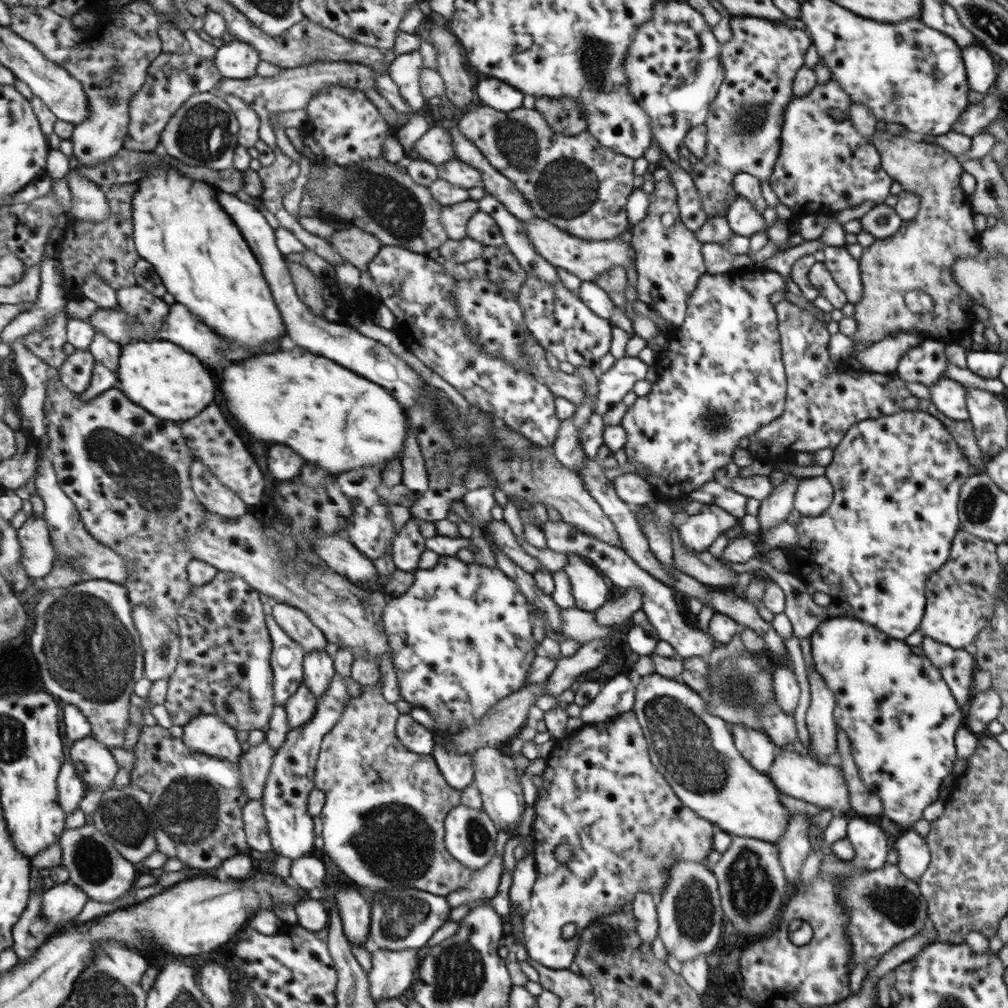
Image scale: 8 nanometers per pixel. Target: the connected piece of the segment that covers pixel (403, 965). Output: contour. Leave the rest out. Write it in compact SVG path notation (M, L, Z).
M372 949L371 970L367 972L369 994L378 1005L380 1000L399 998L411 987L418 975L416 949L388 951Z

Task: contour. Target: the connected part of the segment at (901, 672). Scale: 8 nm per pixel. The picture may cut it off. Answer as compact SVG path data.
M852 614L826 619L810 635L810 640L814 667L836 697L834 721L848 735L860 778L868 790L880 797L881 815L910 830L910 826L922 818L924 808L938 798L942 782L952 772L954 760L958 758L954 736L958 727L966 722L965 711L931 660L912 653L910 645L903 640L880 632Z

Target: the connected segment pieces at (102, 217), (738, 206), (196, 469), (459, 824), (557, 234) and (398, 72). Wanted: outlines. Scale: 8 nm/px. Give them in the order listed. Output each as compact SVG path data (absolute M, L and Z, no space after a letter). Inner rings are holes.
M77 169L68 173L68 181L74 196L73 209L67 214L71 221L80 219L102 224L112 216L107 189L86 178L84 174L78 174Z
M741 196L729 206L725 217L733 232L739 235L751 237L756 232L767 230L762 214L758 214L754 206Z
M197 460L192 465L193 488L208 511L226 519L238 519L248 514L248 504L231 490L213 471L211 466Z
M462 802L446 818L446 845L453 857L472 870L486 867L495 856L498 826L482 809L468 808Z
M534 218L530 222L522 221L522 225L539 255L542 255L552 266L560 267L582 281L594 281L597 276L600 277L616 267L624 268L627 271L629 266L635 264L635 248L630 242L626 242L622 235L610 240L584 240L564 232L551 221L541 218Z
M416 50L400 54L388 70L390 78L398 85L402 99L410 105L410 112L417 112L426 102L420 91L420 70L424 68L423 57Z

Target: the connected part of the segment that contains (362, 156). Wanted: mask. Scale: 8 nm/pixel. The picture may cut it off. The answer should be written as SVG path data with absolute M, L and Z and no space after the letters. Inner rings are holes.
M334 85L316 93L309 108L308 122L318 134L316 140L324 146L327 158L341 166L383 158L384 142L391 128L364 91Z

